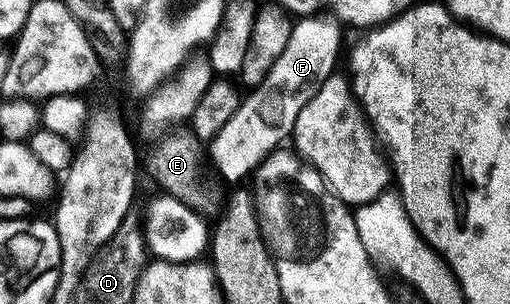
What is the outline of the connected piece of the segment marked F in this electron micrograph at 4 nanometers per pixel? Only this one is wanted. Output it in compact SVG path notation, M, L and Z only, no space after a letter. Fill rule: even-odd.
M320 16L301 17L290 29L288 45L273 63L261 83L255 89L255 96L246 97L220 133L211 140L208 154L223 180L236 182L252 171L271 151L279 147L282 138L293 133L300 110L308 99L335 71L336 58L340 50L341 25L332 18L322 20Z

